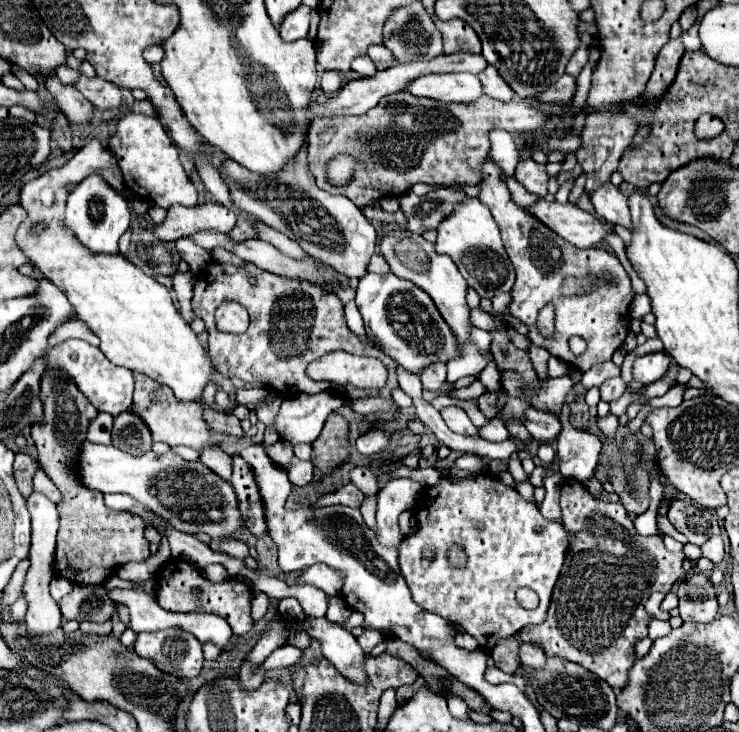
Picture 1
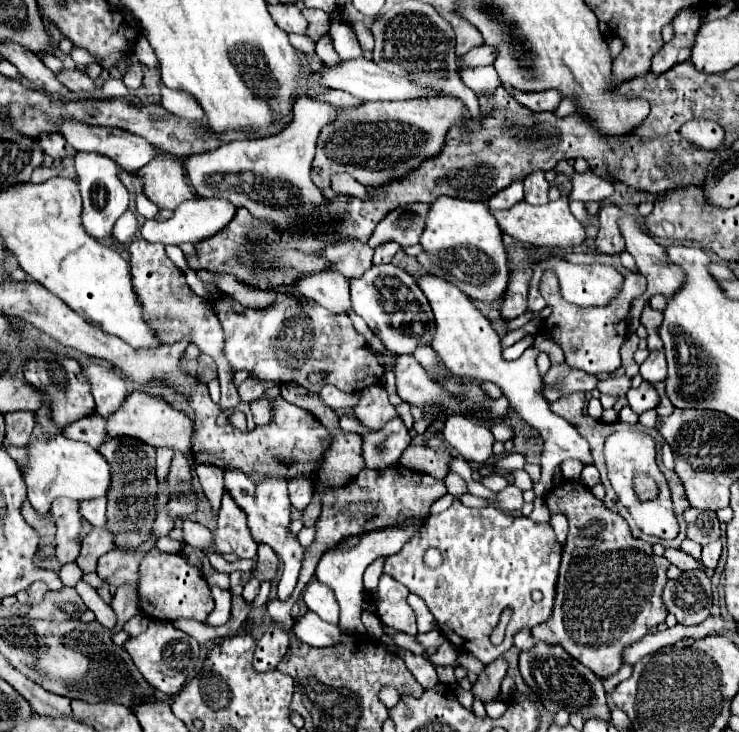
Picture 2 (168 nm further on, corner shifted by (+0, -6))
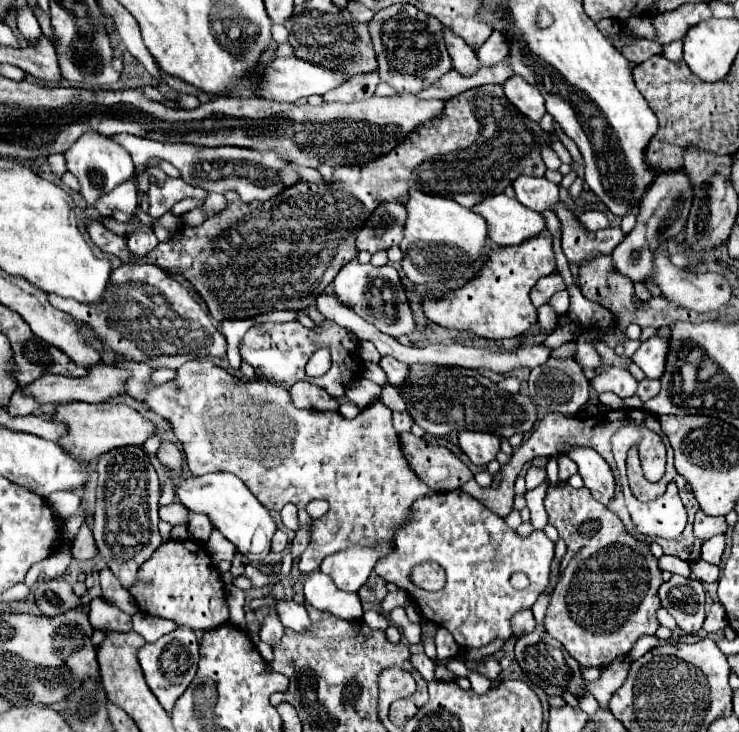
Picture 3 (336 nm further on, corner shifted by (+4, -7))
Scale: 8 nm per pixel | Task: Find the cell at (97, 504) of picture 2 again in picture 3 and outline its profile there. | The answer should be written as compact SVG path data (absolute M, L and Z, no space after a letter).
M56 491L48 497L48 505L56 515L66 519L68 515L72 515L72 511L76 511L76 507L80 507L80 497L74 491Z

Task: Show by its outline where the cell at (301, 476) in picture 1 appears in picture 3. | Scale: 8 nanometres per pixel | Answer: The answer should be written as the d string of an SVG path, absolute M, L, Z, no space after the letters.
M292 503L284 505L284 509L280 511L280 515L282 515L282 523L284 523L290 531L298 531L300 523L298 523L298 509L296 509L296 505L292 505Z

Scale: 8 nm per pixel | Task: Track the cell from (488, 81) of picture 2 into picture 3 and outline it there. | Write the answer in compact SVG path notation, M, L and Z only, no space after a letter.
M444 27L442 33L444 33L444 43L446 43L446 47L448 47L448 53L450 53L450 57L452 57L454 69L460 71L460 73L464 73L464 75L474 73L476 67L480 67L474 49L468 47L466 41L460 39L456 33L452 33L448 27Z

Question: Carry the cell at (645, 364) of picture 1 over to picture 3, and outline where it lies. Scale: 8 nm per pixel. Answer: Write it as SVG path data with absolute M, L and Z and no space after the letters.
M660 333L644 341L638 351L630 357L648 379L660 379L666 367L666 355L668 355L668 339L670 335Z

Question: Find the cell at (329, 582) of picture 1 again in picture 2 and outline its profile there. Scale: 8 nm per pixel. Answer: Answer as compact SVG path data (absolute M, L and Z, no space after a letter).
M424 518L418 520L410 520L410 522L404 522L400 526L388 526L384 530L376 530L376 532L368 532L368 534L362 534L362 540L356 548L352 550L344 550L344 552L326 552L318 566L316 566L316 578L318 582L326 584L334 596L336 596L336 602L340 606L340 630L348 636L352 634L366 634L366 628L360 620L360 614L362 614L362 602L364 602L364 586L362 586L362 574L366 570L368 564L372 564L376 558L380 556L390 556L390 554L396 554L400 552L400 548L420 532L424 524Z

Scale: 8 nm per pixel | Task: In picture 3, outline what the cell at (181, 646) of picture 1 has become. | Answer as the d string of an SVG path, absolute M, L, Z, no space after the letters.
M180 625L172 633L160 637L156 643L146 643L138 651L138 661L142 663L142 671L144 671L148 687L152 689L152 693L156 695L160 705L170 713L176 699L186 691L186 687L190 685L190 681L196 675L196 669L198 669L198 641L196 641L196 635L190 627Z

